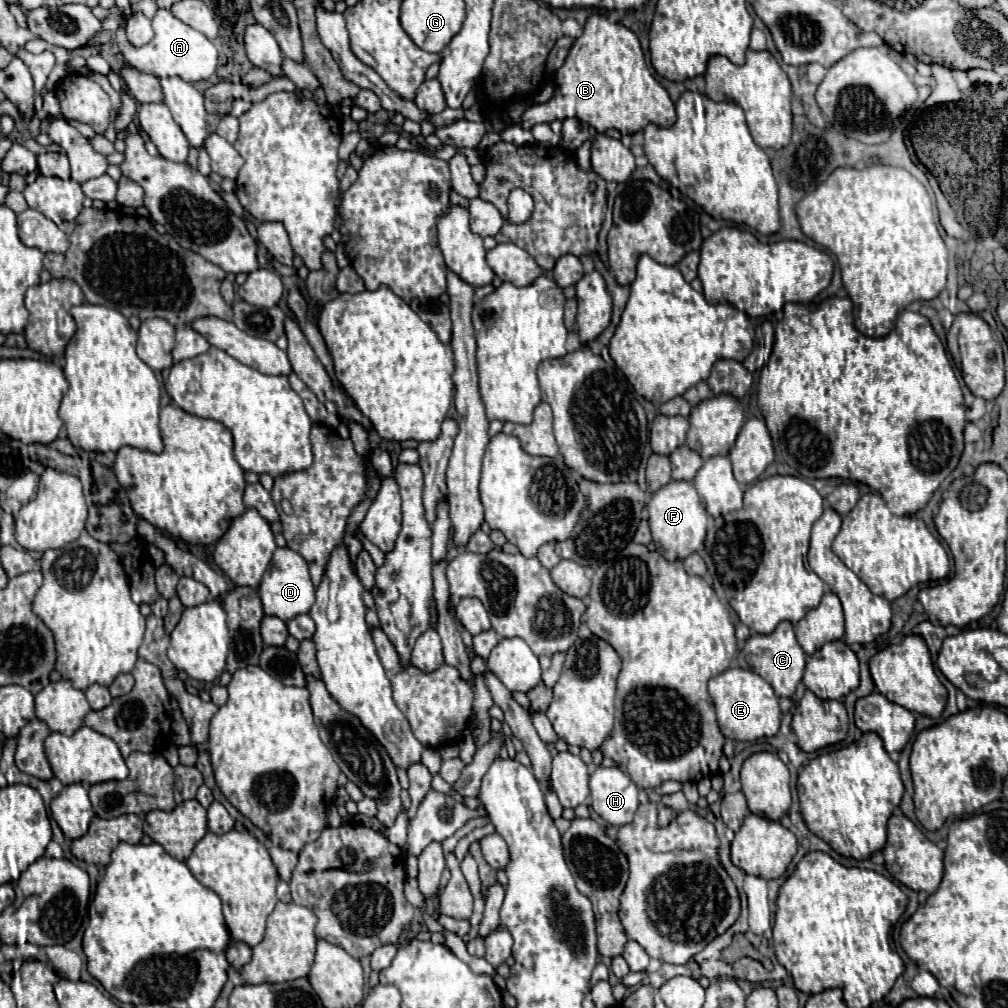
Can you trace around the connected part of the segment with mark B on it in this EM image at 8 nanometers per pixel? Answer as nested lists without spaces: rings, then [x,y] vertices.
[[[602,14],[588,16],[582,36],[570,48],[562,68],[556,70],[554,82],[552,100],[530,106],[522,114],[524,128],[530,130],[540,122],[576,118],[594,128],[598,134],[616,128],[622,136],[626,136],[642,132],[648,124],[668,128],[676,120],[674,102],[646,68],[636,34],[622,24],[608,22]]]

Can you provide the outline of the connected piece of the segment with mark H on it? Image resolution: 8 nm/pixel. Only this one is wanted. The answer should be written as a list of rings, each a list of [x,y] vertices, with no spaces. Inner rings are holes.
[[[598,766],[590,776],[590,806],[592,810],[614,828],[630,824],[638,806],[638,786],[620,770]]]

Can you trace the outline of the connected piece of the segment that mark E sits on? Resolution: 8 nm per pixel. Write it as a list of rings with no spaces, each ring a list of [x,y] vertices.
[[[730,668],[708,682],[708,692],[716,708],[718,726],[728,740],[754,742],[764,736],[770,738],[778,732],[780,716],[782,716],[778,708],[778,696],[774,694],[772,686],[764,678],[760,678],[756,672]]]

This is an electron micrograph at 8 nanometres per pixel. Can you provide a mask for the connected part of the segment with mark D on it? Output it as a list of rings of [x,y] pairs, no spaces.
[[[288,546],[278,548],[258,586],[258,594],[260,594],[266,616],[276,616],[276,618],[288,622],[300,614],[308,614],[314,604],[314,586],[310,582],[308,564],[304,562],[304,558],[296,552],[292,552]]]

